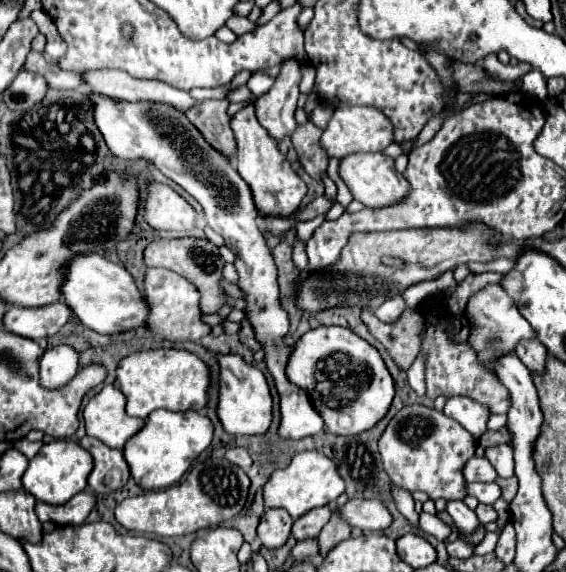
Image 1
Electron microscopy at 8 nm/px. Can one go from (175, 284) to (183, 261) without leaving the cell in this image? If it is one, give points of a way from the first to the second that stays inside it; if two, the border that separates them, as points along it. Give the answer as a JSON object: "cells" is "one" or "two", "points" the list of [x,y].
{"cells":"two","points":[[146,268],[167,268],[172,270],[172,272],[177,272],[180,276],[186,278],[188,282],[191,282],[200,293],[199,307],[203,314]]}

